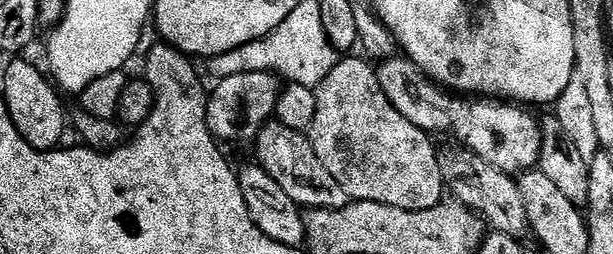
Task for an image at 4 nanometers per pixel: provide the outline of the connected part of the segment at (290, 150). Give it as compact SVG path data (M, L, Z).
M276 118L263 126L256 137L258 144L257 163L273 178L276 186L292 198L299 208L309 210L323 208L324 210L340 210L345 204L351 203L350 195L324 170L320 158L316 158L316 150L310 145L309 135L305 132L290 130Z

